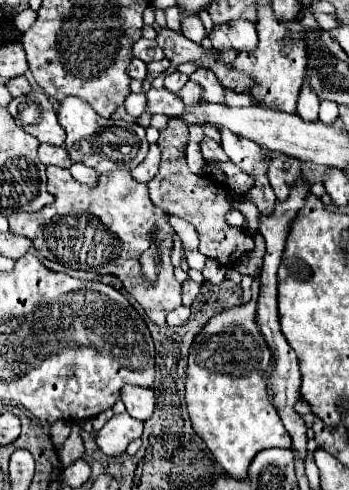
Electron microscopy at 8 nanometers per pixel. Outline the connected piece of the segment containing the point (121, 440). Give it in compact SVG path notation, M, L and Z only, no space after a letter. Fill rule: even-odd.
M123 413L123 415L115 415L113 419L109 419L105 423L105 427L101 431L97 431L95 439L97 439L99 449L105 455L117 457L117 455L125 453L127 445L131 441L139 439L141 433L143 433L143 423L139 423L131 415Z

